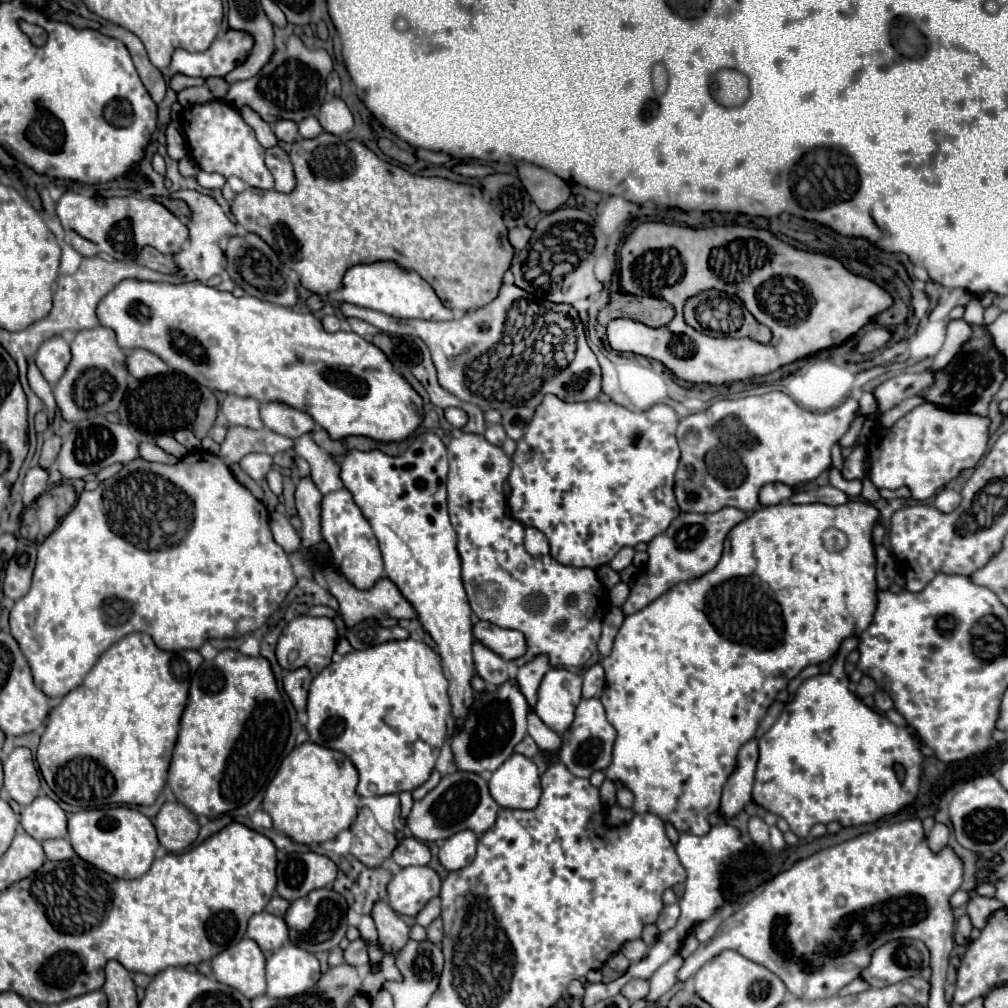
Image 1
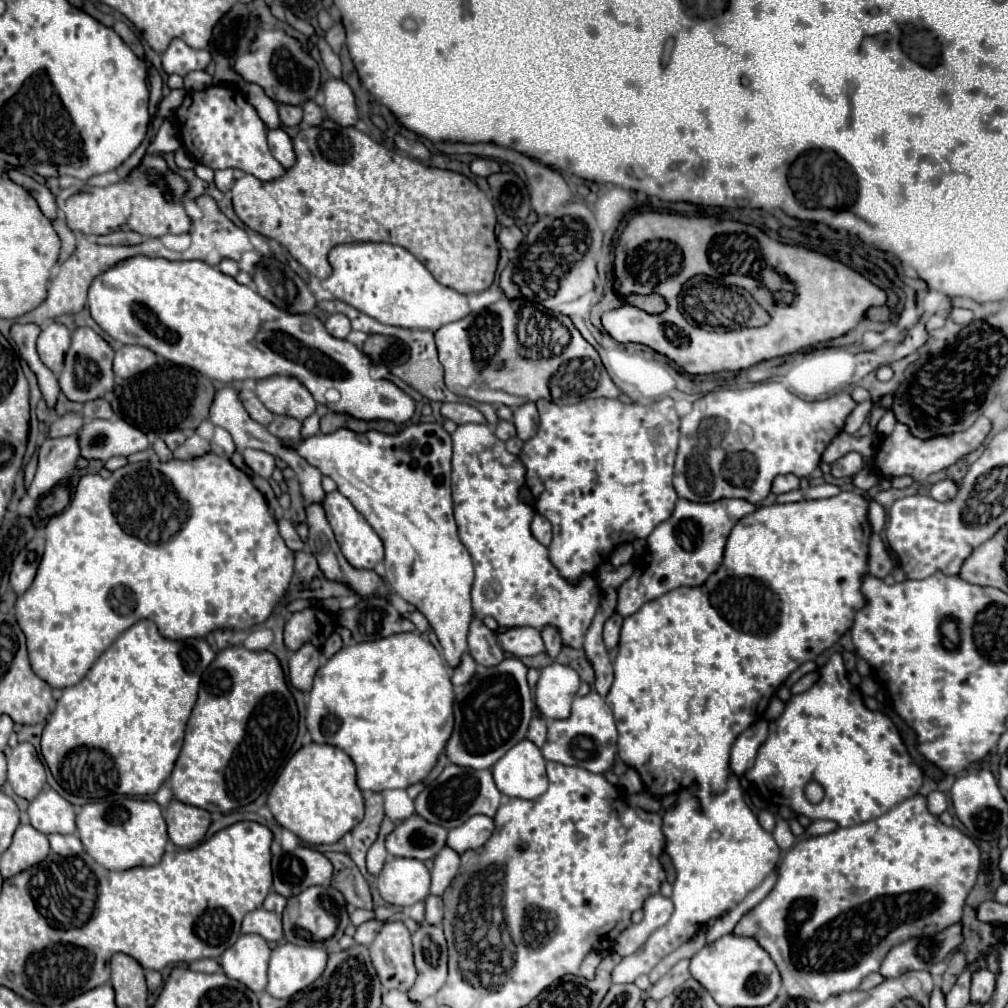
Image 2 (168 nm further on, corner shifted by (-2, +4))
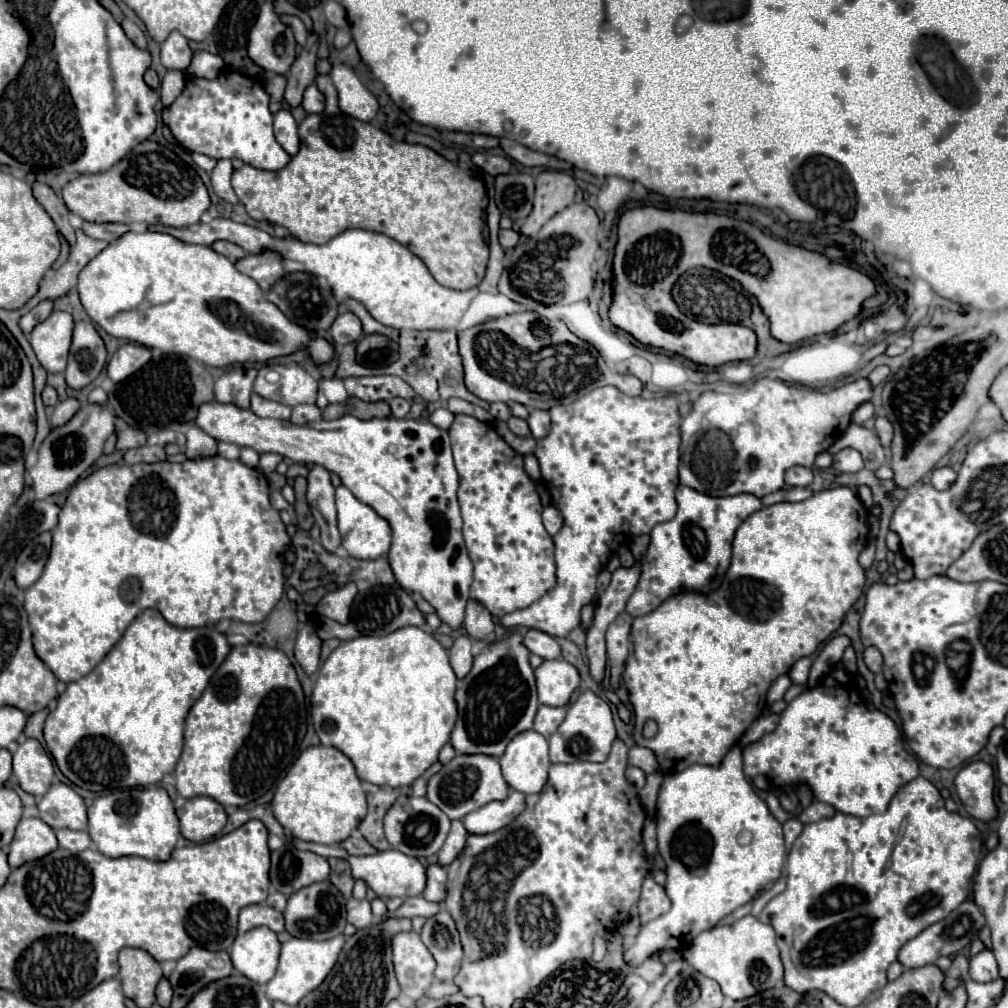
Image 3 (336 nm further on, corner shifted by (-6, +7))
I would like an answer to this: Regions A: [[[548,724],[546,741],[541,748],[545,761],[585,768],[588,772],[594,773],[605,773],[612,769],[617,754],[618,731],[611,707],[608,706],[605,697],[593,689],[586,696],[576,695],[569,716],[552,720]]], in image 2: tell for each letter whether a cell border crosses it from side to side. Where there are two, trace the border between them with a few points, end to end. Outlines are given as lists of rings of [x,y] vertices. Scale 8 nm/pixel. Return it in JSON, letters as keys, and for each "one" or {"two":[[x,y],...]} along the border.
{"A":"one"}

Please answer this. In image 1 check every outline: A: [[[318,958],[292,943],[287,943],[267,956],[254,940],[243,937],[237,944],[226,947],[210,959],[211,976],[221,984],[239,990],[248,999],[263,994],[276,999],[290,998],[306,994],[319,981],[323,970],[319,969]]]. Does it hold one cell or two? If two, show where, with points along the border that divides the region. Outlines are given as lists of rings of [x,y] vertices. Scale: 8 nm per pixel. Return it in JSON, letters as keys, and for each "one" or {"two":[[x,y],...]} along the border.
{"A":{"two":[[267,956],[265,959],[266,993]]}}

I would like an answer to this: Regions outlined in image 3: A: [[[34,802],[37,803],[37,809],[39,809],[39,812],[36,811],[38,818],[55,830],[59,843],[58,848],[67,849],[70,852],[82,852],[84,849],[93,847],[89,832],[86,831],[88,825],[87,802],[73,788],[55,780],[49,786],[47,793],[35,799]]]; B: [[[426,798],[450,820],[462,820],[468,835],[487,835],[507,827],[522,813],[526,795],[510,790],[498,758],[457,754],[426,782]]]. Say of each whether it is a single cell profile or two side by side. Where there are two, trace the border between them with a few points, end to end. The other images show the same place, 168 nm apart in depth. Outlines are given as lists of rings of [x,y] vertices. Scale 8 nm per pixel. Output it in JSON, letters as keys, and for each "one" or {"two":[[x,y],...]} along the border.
{"A":{"two":[[55,830],[64,827],[85,830]]},"B":{"two":[[511,791],[504,800],[491,800],[483,806],[471,810],[461,819]]}}

